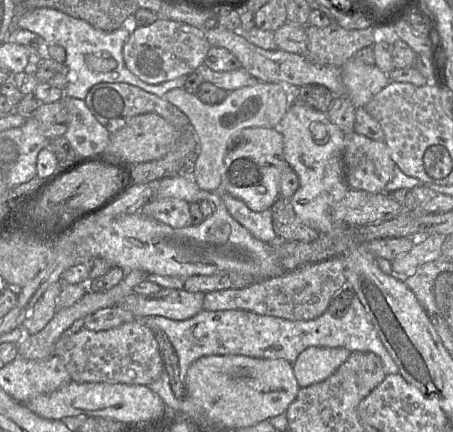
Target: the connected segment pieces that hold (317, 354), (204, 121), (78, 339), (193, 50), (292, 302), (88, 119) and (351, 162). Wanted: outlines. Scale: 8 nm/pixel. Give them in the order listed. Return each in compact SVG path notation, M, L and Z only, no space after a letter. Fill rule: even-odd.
M311 346L302 351L292 363L293 373L300 388L330 377L350 356L348 349Z
M256 82L228 92L222 102L213 105L201 102L184 88L172 89L162 98L189 119L199 138L199 153L189 175L207 192L222 190L223 161L228 150L240 142L238 133L253 127L276 128L291 105L291 91L282 84L270 82Z
M139 319L109 330L92 331L81 328L75 333L64 335L56 343L54 355L63 360L71 380L76 382L149 386L164 369L154 334Z
M158 19L145 27L132 30L123 46L127 69L141 81L156 85L187 76L196 71L211 48L204 34L197 28L169 19Z
M333 257L276 277L260 280L248 287L206 293L203 310L244 310L292 321L313 320L327 311L335 294L346 283L344 257Z
M62 98L68 115L68 128L63 135L79 159L103 151L109 144L110 133L93 117L85 101Z
M355 132L345 134L342 161L348 187L371 193L385 192L385 187L392 179L396 165L391 159L390 149L385 141L372 140Z

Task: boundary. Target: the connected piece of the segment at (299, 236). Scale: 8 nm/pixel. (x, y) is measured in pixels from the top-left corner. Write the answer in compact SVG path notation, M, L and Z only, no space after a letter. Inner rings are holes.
M279 197L270 210L273 228L279 240L308 243L320 236L316 229L308 226L297 217L287 198Z

